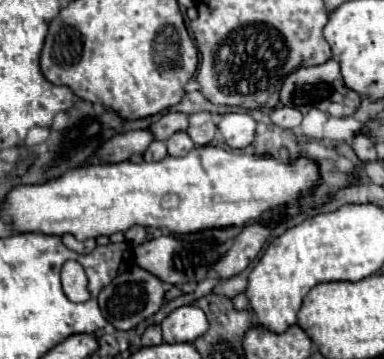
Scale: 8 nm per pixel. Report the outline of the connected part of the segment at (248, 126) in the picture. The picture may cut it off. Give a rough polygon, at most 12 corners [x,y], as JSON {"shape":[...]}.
{"shape":[[248,113],[218,121],[224,141],[244,149],[254,141],[256,121]]}

